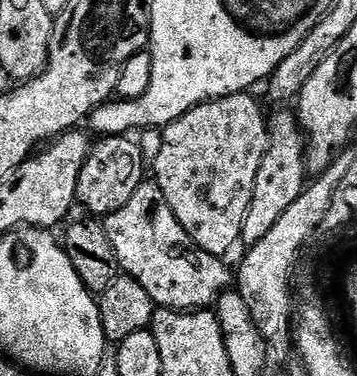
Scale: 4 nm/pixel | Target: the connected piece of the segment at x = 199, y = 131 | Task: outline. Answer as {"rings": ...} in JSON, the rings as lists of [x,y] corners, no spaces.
{"rings":[[[243,93],[197,103],[162,131],[160,157],[156,157],[152,164],[153,182],[164,193],[164,201],[168,201],[172,213],[176,213],[176,221],[184,225],[194,244],[210,255],[222,257],[225,251],[239,246],[244,217],[248,213],[248,205],[252,205],[256,173],[260,173],[260,161],[264,161],[264,153],[270,144],[267,112],[262,112],[261,105],[252,96]]]}

